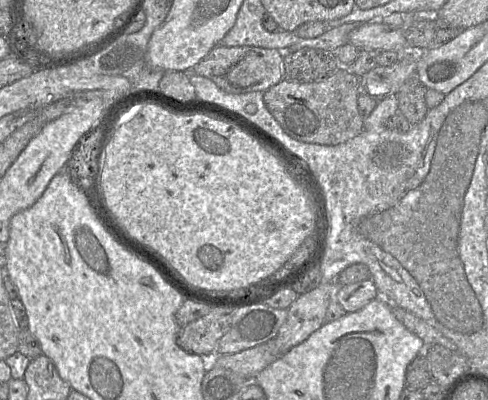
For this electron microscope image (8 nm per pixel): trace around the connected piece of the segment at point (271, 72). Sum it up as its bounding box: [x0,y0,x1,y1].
[193,45,284,93]

